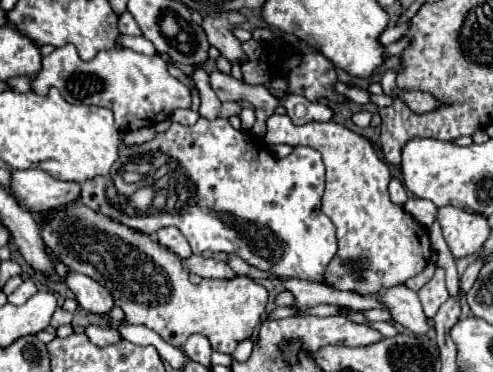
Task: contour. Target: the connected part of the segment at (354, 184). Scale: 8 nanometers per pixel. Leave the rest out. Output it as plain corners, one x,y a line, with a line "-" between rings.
270,116
266,124
266,136
264,142
274,144
290,144
290,146
310,146
322,154
324,166
326,166
326,190
322,196
322,212
334,222
336,236
338,236
338,252
332,258
328,270
326,270
326,282
338,290
352,290
360,294
376,294
382,288
396,286
406,282
408,278
420,274
424,266
430,260
430,240
428,230
420,226
410,214
406,214
400,206
394,206
388,198
388,184
390,184
390,172
388,166
378,160
374,148
370,142
344,128
336,122
310,122
304,126
294,126
292,120
284,116

